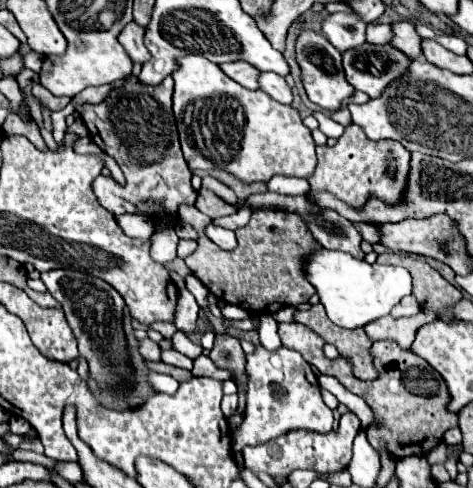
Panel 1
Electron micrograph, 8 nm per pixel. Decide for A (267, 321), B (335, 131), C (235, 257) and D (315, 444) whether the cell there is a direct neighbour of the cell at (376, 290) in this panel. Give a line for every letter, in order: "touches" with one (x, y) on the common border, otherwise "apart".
A: apart
B: apart
C: touches (303, 269)
D: apart

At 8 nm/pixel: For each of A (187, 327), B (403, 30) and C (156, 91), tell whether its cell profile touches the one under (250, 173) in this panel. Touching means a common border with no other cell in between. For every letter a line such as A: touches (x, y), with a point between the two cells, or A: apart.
A: apart
B: apart
C: touches (176, 126)

